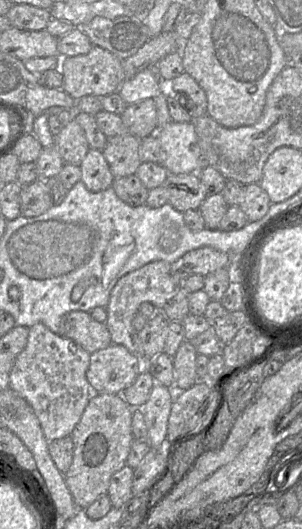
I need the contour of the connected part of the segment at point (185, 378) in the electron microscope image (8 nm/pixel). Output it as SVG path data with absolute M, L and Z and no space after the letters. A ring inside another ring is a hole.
M184 340L172 357L174 368L174 389L184 391L200 379L196 367L197 352L189 340Z

